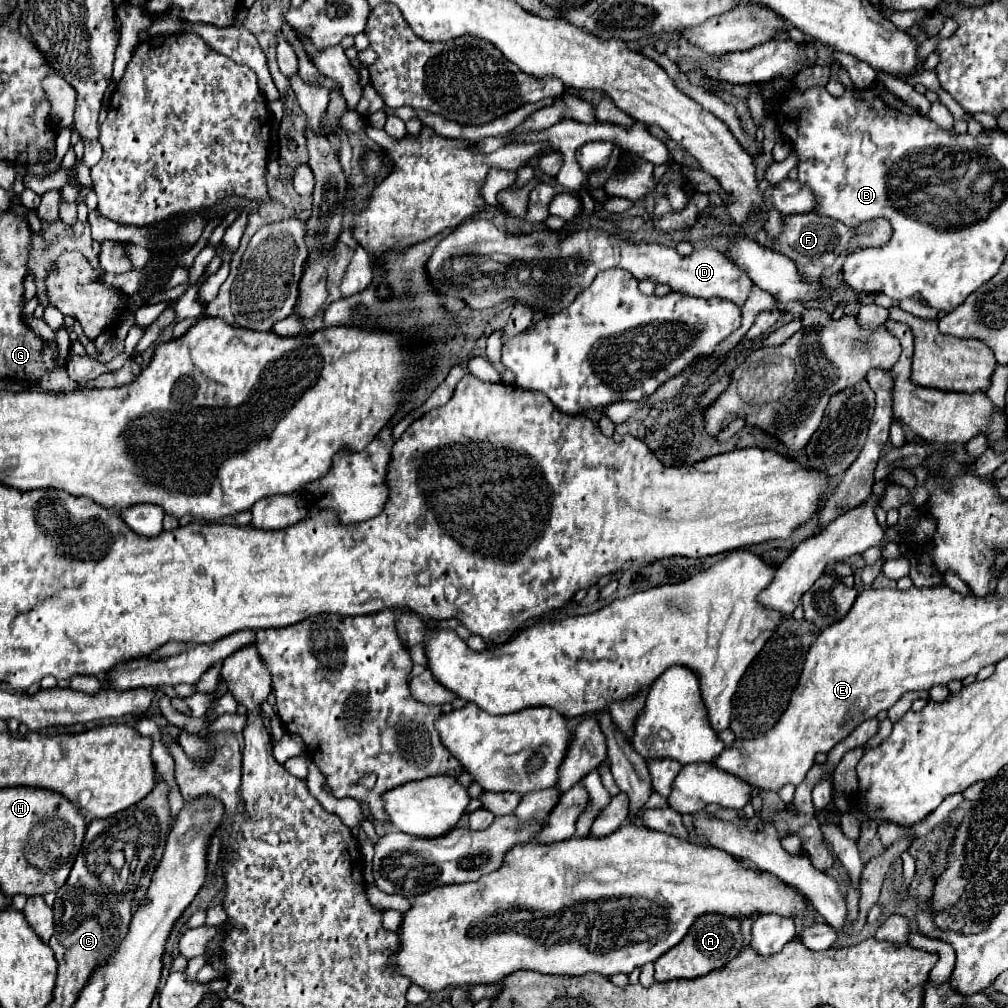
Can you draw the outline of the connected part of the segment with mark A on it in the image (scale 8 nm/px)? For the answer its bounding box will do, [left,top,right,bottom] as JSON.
[655,914,743,980]

